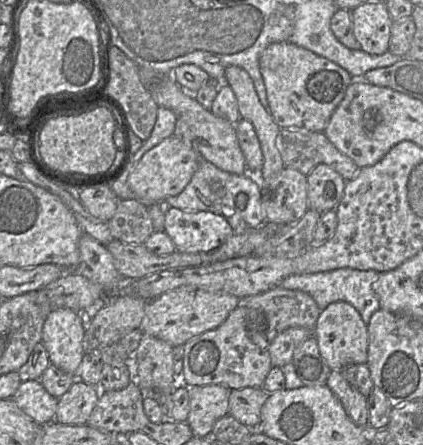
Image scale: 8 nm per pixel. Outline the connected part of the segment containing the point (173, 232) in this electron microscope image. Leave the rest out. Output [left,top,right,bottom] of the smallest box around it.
[163,207,233,253]

